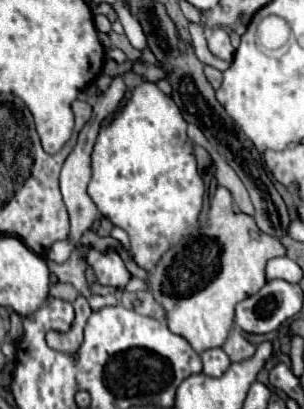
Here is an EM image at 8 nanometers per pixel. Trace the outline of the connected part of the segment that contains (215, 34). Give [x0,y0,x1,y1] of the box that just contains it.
[207,28,233,62]

